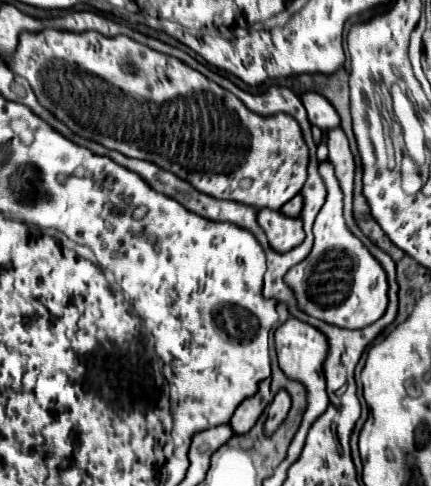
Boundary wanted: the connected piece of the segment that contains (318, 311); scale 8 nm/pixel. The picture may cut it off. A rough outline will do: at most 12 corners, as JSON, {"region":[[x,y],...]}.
{"region":[[332,165],[308,259],[284,275],[298,309],[342,329],[386,311],[386,273],[348,231]]}

